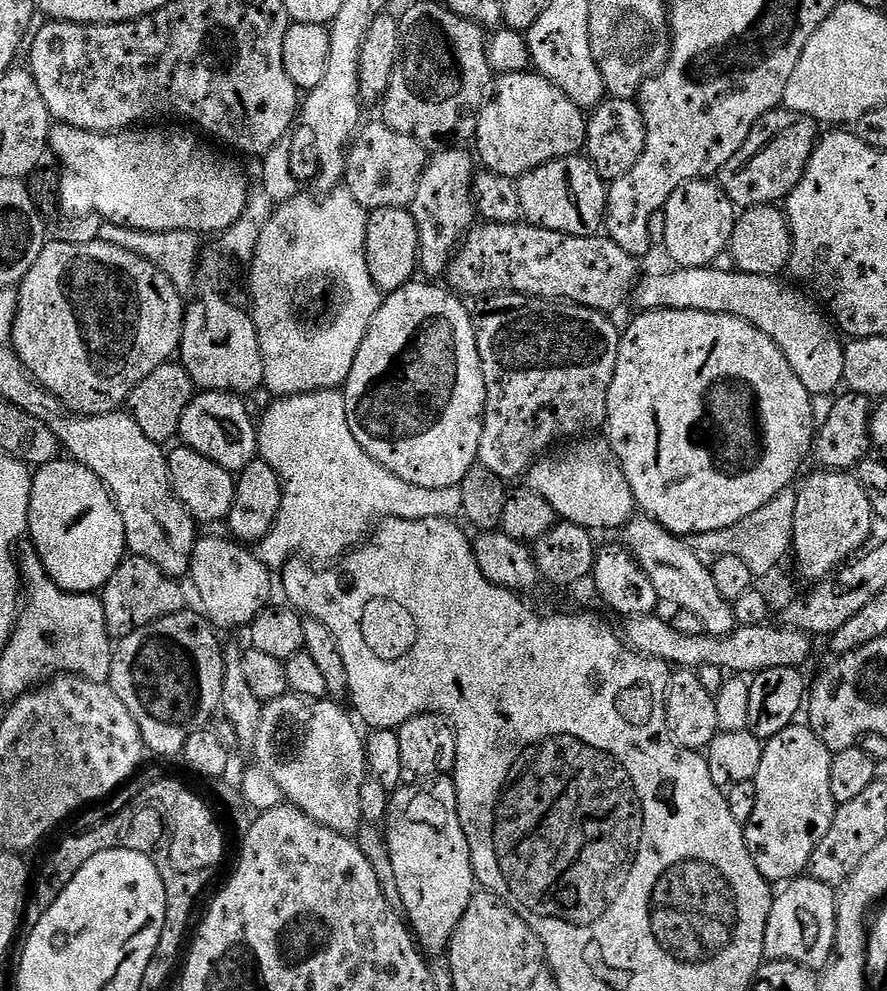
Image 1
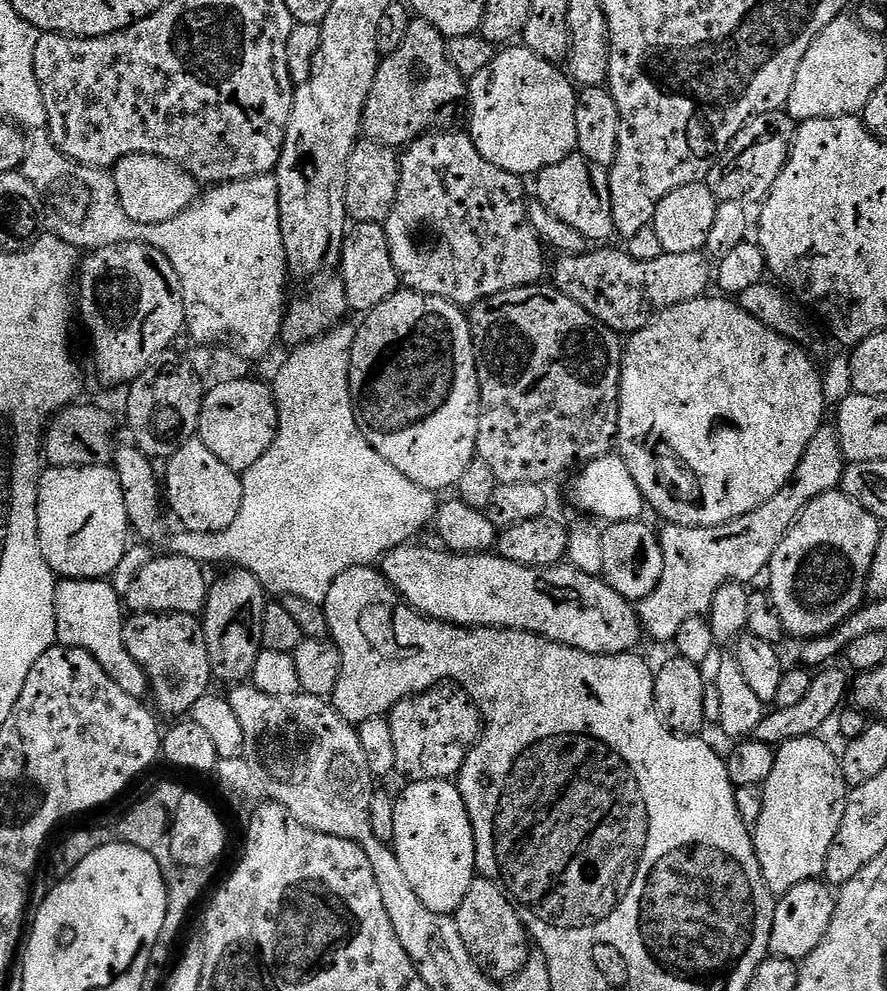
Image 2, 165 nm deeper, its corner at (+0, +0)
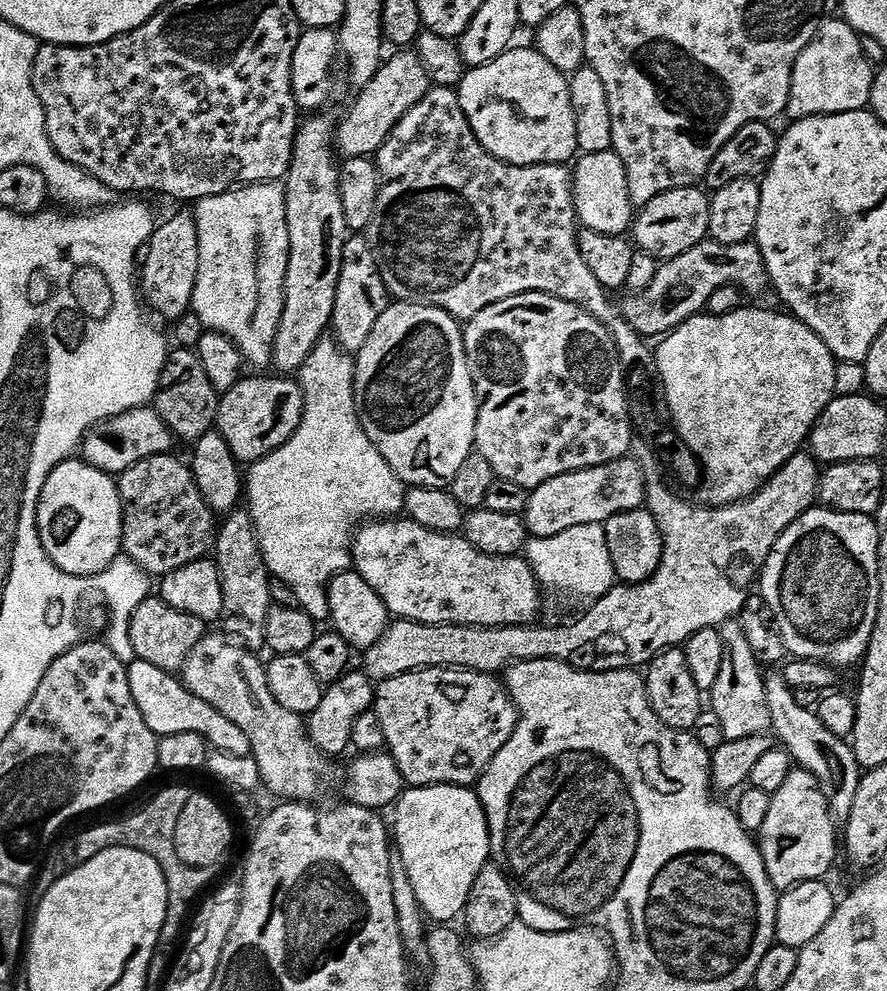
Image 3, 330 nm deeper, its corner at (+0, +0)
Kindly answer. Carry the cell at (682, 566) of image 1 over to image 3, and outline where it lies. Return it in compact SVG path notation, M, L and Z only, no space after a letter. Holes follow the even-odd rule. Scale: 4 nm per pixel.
M783 675L768 676L765 679L765 696L770 716L770 728L781 747L792 757L795 765L818 782L830 780L830 786L823 787L828 800L829 812L835 819L847 819L854 794L860 781L860 767L851 745L826 730L817 715L800 706L797 695L785 682Z

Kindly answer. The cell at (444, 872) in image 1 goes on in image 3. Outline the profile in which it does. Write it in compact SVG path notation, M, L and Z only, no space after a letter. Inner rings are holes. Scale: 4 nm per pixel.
M459 784L409 787L401 792L394 811L394 848L405 863L420 911L429 921L452 920L455 916L457 919L464 911L474 878L478 878L492 855L479 797L471 787ZM412 804L420 804L420 808L412 808Z

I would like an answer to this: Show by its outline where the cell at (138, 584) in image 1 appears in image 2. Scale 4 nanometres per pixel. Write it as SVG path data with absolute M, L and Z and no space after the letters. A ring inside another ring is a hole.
M167 554L161 560L152 560L140 568L140 573L132 580L126 592L126 604L136 614L179 614L196 616L203 613L208 600L210 580L204 577L205 565L190 558Z

